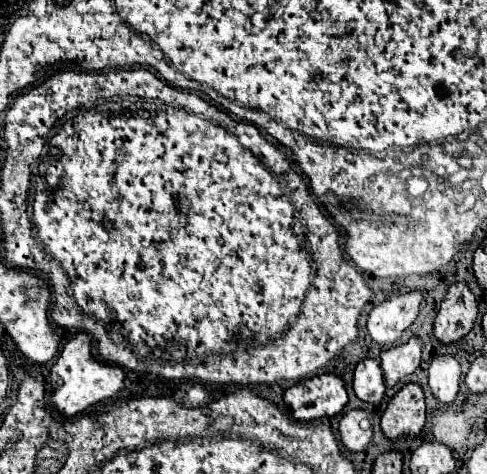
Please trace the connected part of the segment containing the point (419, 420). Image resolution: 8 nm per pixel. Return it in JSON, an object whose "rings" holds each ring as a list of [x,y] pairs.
{"rings":[[[405,384],[387,404],[381,416],[381,430],[387,438],[415,436],[425,424],[425,394],[419,384]]]}

